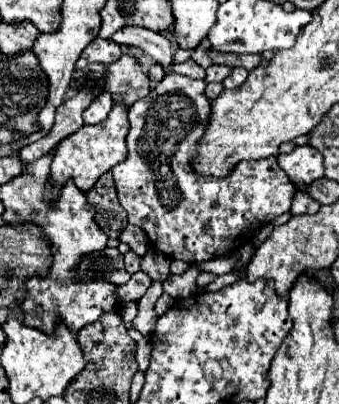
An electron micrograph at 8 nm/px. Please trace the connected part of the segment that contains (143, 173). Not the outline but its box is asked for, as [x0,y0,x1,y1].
[112,27,296,263]

